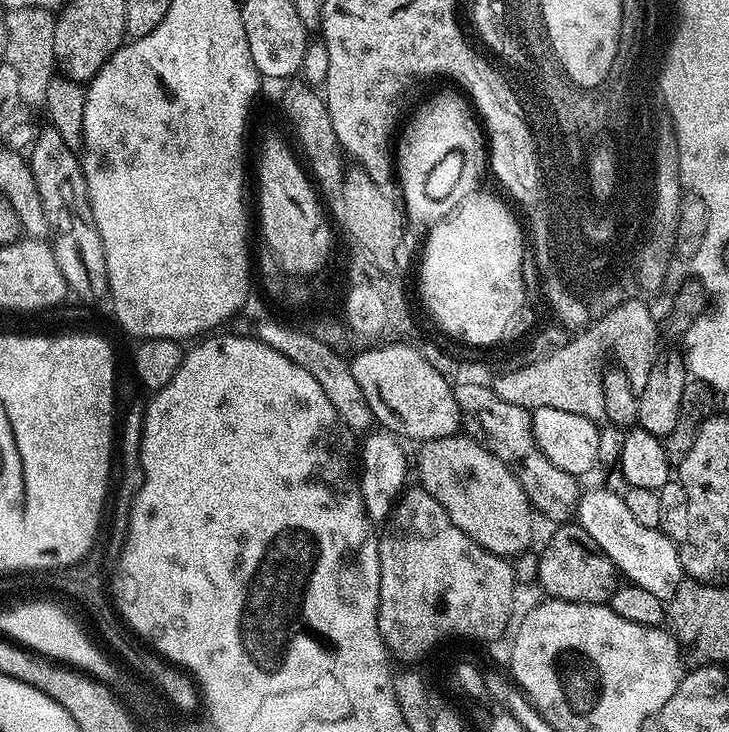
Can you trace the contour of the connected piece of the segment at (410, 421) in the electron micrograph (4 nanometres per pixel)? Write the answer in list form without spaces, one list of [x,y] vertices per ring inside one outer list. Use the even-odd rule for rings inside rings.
[[[411,343],[383,344],[357,351],[351,357],[354,379],[366,396],[375,423],[405,441],[423,442],[457,435],[462,417],[453,385],[431,365],[424,352],[412,347]]]

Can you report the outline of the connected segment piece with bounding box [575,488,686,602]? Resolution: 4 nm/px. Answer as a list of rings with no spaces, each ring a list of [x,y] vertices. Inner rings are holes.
[[[592,488],[588,492],[587,489],[581,495],[575,519],[627,581],[657,595],[662,601],[668,602],[674,597],[686,574],[682,552],[680,556],[675,542],[664,530],[647,528],[642,526],[642,522],[637,522],[619,491],[616,493],[608,488]]]

